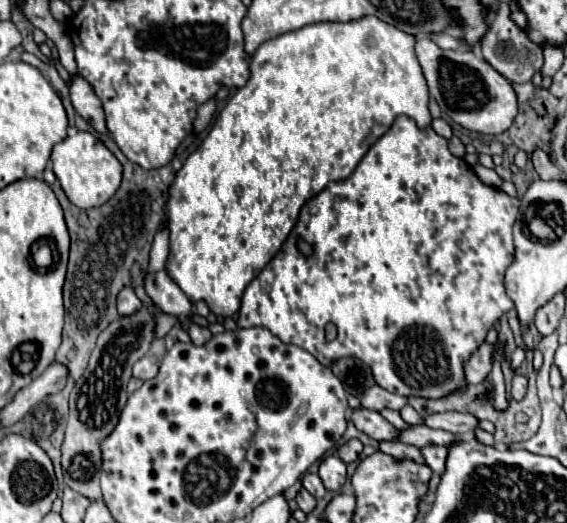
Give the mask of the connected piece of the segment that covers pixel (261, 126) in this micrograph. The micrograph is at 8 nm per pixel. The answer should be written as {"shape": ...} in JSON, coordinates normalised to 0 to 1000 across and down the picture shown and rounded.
{"shape":[[[640,33],[640,36],[630,36],[630,40],[616,40],[616,44],[552,44],[552,48],[538,48],[538,52],[524,55],[524,59],[510,59],[510,63],[499,63],[499,67],[492,67],[485,75],[467,78],[446,101],[443,151],[436,155],[432,166],[425,166],[404,189],[404,197],[393,205],[393,212],[379,228],[376,247],[358,266],[351,285],[344,293],[337,293],[330,300],[330,308],[323,312],[323,319],[312,327],[312,338],[305,342],[305,354],[298,358],[298,380],[291,388],[291,423],[298,423],[298,465],[302,465],[298,499],[295,499],[295,522],[323,553],[323,560],[340,579],[362,576],[365,587],[386,606],[407,606],[411,598],[418,598],[432,549],[489,488],[499,461],[506,457],[517,430],[524,426],[531,396],[552,373],[566,369],[566,361],[573,361],[573,354],[580,354],[587,346],[605,346],[608,338],[616,338],[623,331],[623,323],[630,319],[630,312],[637,308],[637,300],[647,293],[647,285],[672,258],[679,258],[686,250],[686,243],[690,243],[690,235],[693,235],[693,228],[700,220],[718,220],[718,224],[732,228],[732,235],[739,243],[760,239],[760,216],[753,208],[757,178],[753,178],[750,147],[746,147],[746,136],[743,136],[743,124],[735,117],[728,86],[732,86],[728,67],[718,67],[718,63],[704,59],[700,52],[683,48],[665,33]]]}

